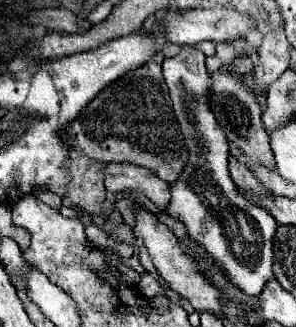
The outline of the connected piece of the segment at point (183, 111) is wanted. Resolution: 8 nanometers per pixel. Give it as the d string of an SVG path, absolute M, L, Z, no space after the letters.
M184 47L176 57L164 59L162 73L170 89L172 107L190 149L190 159L172 187L170 213L178 217L192 237L198 237L206 251L222 263L228 277L248 295L258 295L268 279L272 279L272 237L276 221L256 205L238 195L226 169L228 145L226 135L218 129L218 121L206 109L206 93L210 91L210 75L204 65L204 53Z

